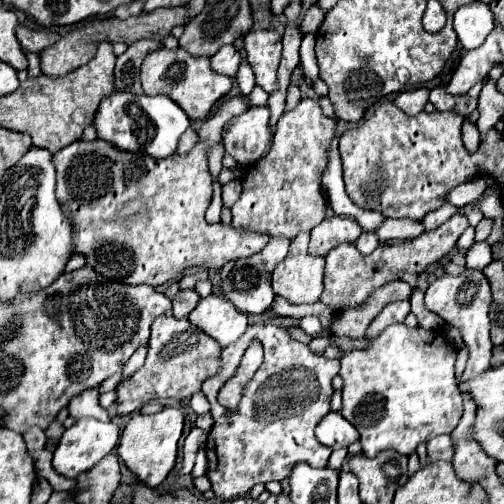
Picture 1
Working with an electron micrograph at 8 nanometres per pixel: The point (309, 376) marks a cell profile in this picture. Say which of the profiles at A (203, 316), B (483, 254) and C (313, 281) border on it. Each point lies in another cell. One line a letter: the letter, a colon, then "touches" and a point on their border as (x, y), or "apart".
A: touches (239, 338)
B: apart
C: apart

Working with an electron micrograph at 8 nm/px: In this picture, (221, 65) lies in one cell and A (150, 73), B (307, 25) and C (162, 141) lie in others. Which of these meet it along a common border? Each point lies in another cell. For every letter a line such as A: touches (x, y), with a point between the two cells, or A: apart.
A: touches (217, 71)
B: apart
C: apart

